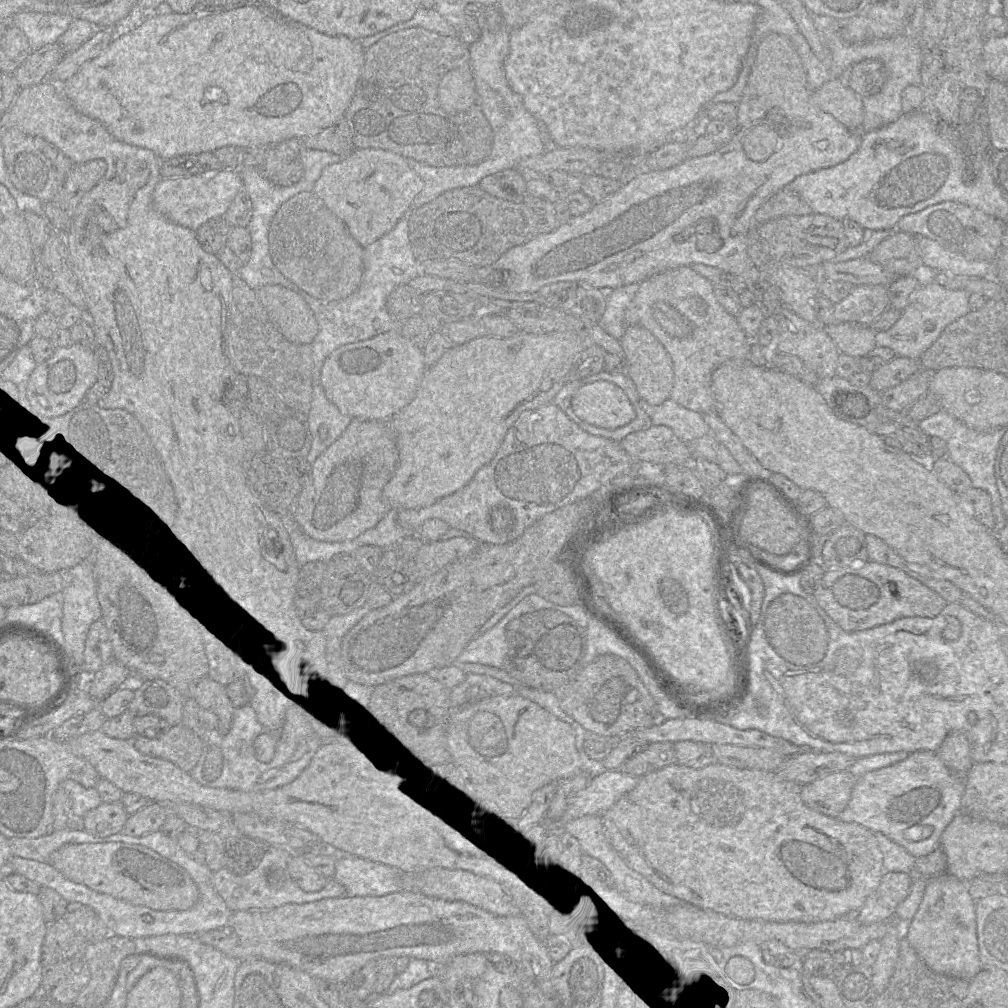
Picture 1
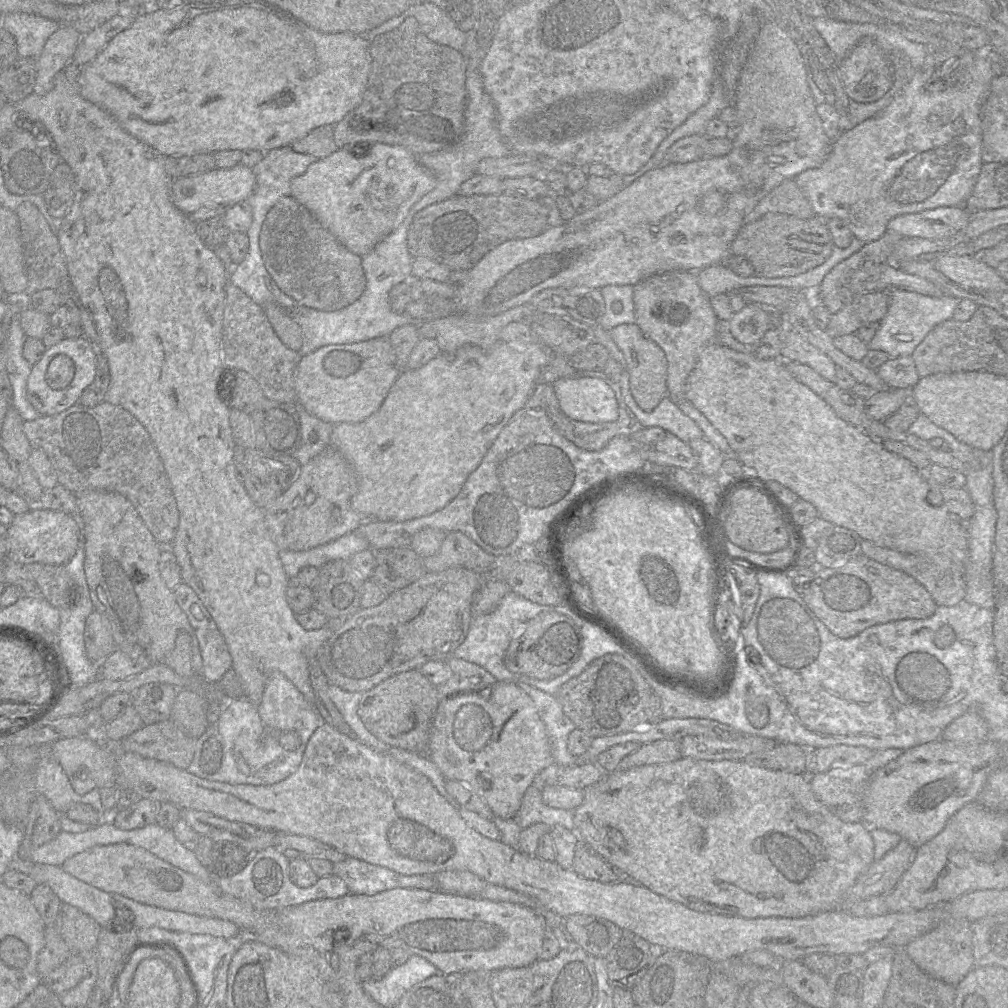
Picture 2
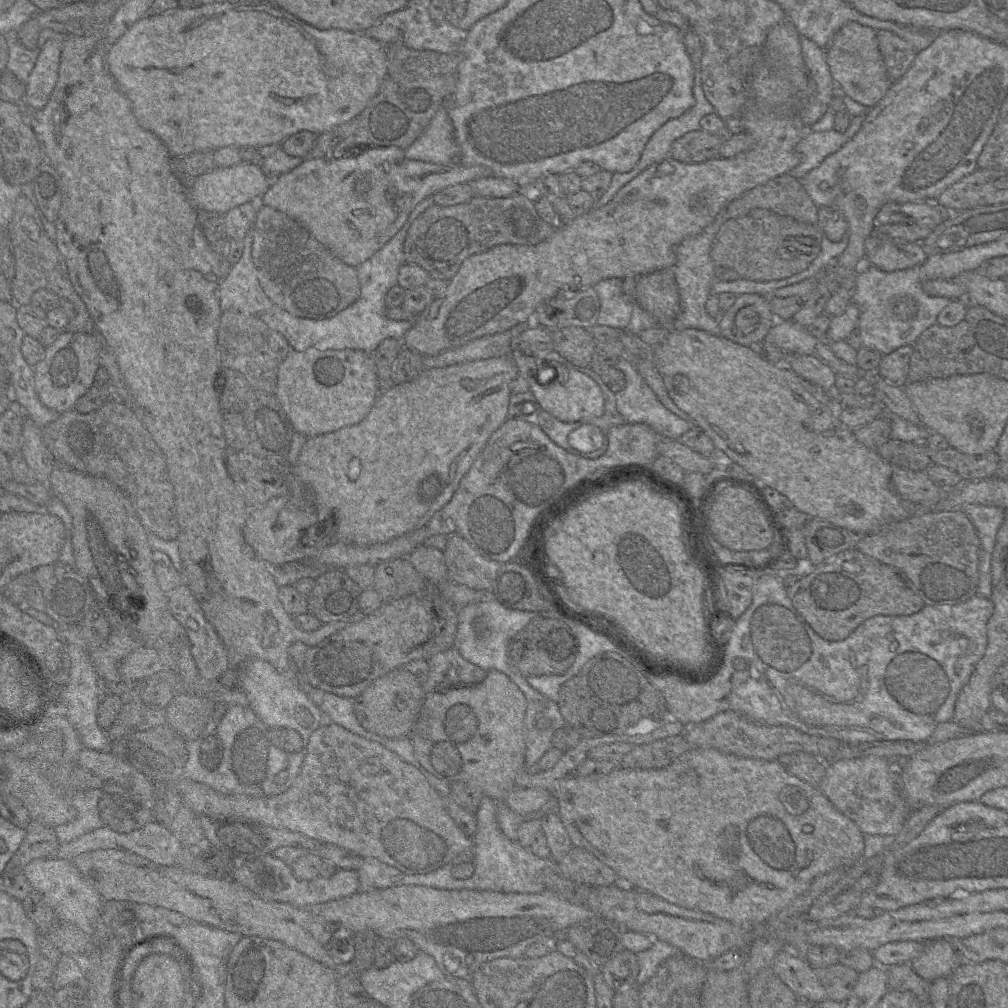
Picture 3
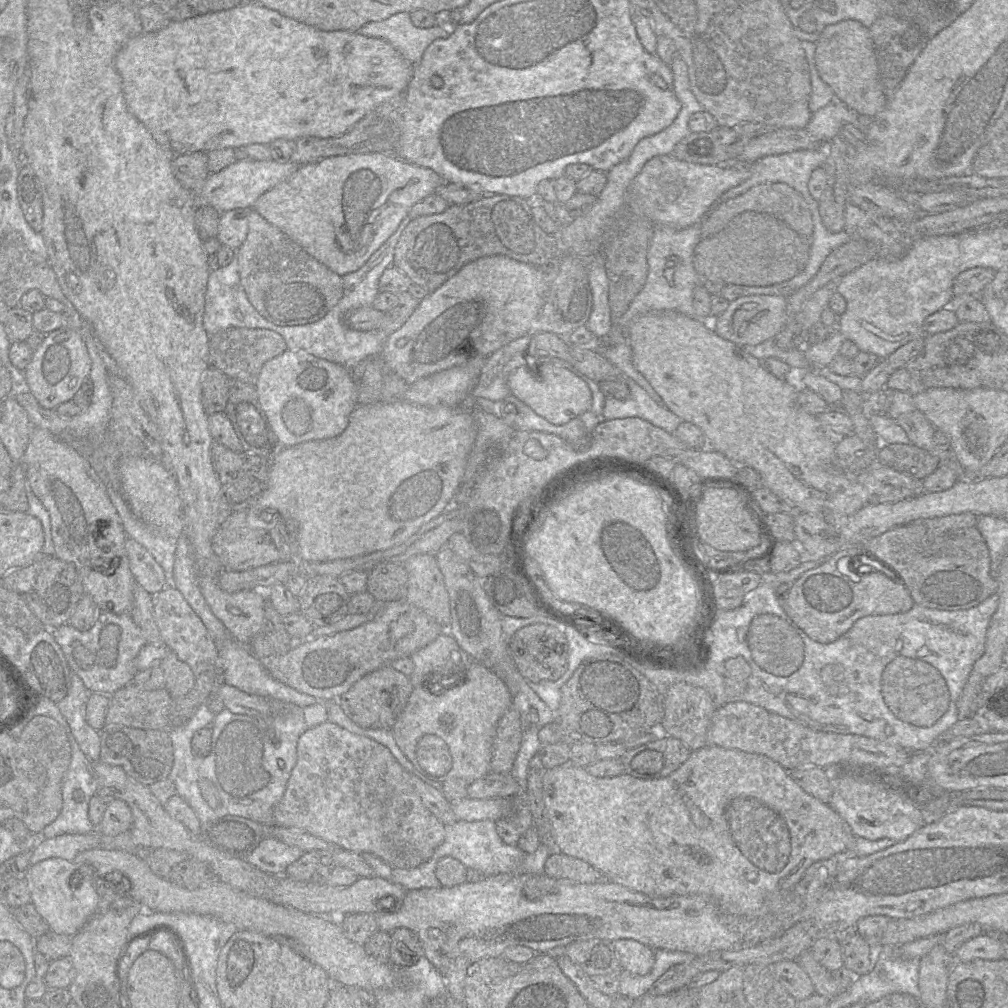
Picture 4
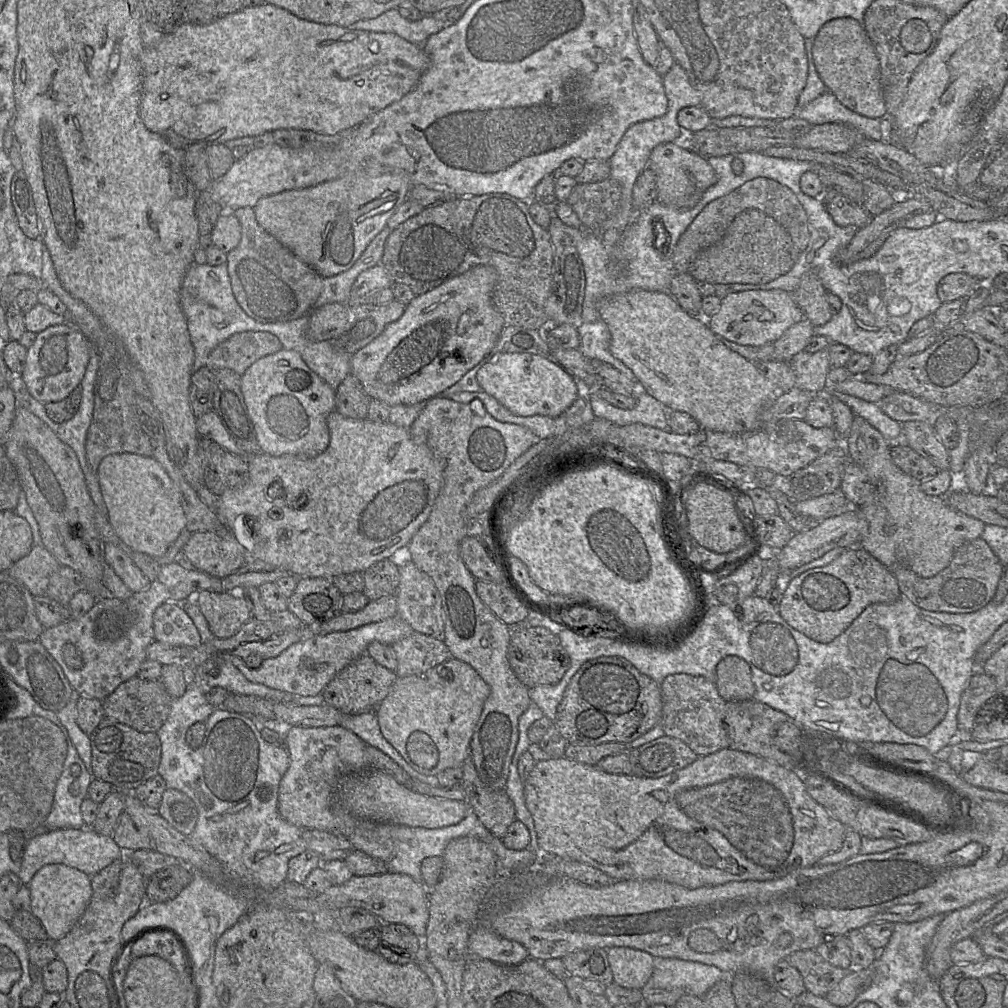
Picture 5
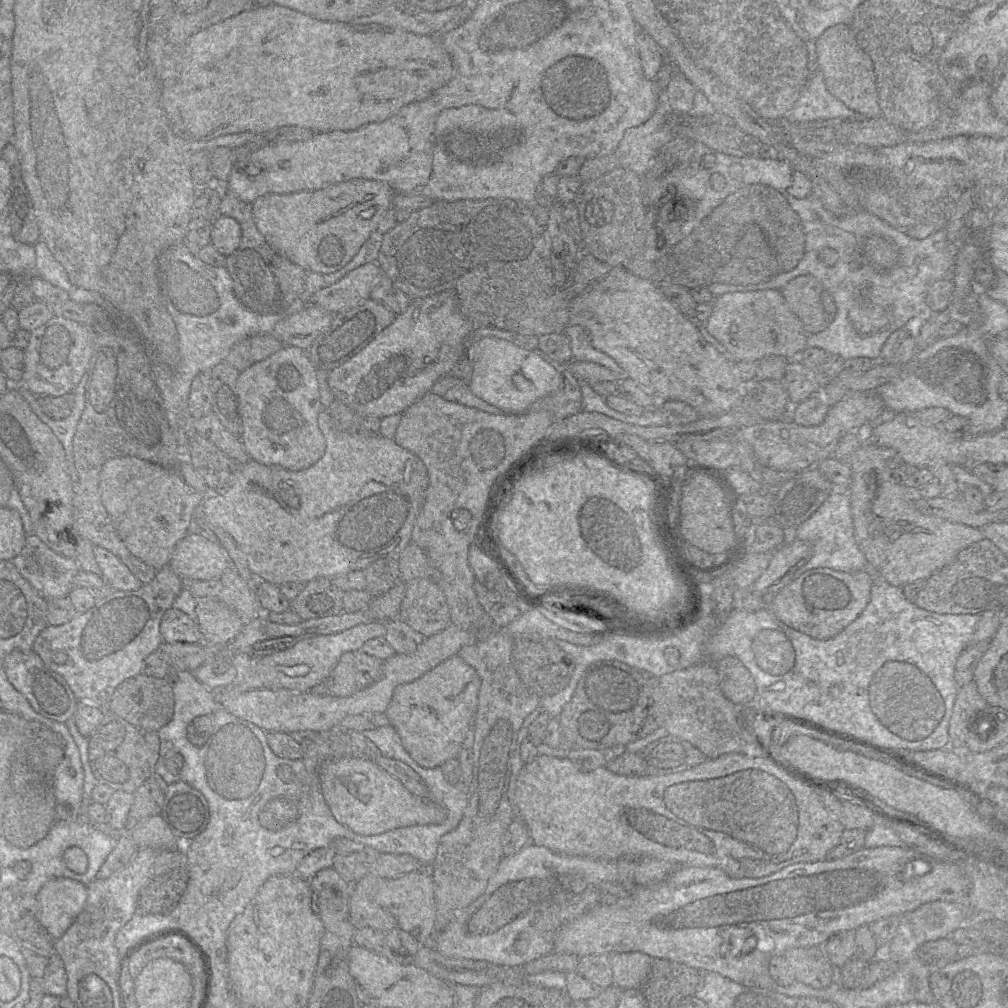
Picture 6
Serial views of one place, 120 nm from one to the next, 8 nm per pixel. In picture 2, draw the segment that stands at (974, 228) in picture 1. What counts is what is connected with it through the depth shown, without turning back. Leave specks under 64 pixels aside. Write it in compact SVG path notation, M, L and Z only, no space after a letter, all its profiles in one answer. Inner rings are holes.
M942 206L919 212L900 214L888 223L888 229L903 237L942 239L963 229L971 211L964 206Z

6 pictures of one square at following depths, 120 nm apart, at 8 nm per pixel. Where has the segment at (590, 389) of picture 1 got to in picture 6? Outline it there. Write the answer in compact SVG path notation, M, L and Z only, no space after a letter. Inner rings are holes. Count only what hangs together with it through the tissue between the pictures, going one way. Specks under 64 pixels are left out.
M486 336L471 343L467 341L465 356L472 364L472 376L467 383L470 391L508 415L521 414L535 401L556 392L562 386L561 373L537 353L505 339Z

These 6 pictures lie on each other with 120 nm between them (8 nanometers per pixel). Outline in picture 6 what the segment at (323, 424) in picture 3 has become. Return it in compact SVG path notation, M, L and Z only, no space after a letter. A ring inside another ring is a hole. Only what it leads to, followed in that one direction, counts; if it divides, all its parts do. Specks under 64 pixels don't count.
M283 345L276 353L239 372L236 390L242 420L240 439L250 459L268 466L300 471L310 467L322 457L326 443L318 427L318 415L323 405L316 370L304 350L296 346Z

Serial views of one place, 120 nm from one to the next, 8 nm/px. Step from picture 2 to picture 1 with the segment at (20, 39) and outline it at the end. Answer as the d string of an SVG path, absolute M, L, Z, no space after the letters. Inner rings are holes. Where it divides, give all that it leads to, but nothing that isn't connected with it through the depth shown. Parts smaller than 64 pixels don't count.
M35 11L18 12L10 18L10 23L24 32L32 51L46 44L58 42L71 21L69 15Z

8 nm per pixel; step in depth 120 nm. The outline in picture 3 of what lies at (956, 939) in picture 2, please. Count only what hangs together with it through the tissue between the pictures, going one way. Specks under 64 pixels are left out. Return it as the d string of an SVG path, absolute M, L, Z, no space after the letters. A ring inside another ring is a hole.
M941 938L926 942L923 953L910 964L921 978L930 982L940 977L950 977L960 963L954 941Z

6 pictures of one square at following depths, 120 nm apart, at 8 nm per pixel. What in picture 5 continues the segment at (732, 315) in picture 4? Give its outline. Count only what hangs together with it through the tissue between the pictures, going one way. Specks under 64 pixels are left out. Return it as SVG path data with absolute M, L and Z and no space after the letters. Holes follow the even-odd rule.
M756 290L733 293L721 300L719 311L707 319L707 326L718 338L741 346L762 347L774 343L789 327L803 318L791 293Z

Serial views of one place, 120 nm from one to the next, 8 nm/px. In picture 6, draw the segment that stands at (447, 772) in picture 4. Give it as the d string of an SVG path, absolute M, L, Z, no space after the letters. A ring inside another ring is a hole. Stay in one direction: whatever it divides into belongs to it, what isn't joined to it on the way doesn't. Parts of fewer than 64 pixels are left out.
M455 655L421 677L397 686L385 713L390 725L398 732L404 748L418 764L426 768L440 767L446 760L457 758L466 734L474 722L479 689L480 679L475 670Z

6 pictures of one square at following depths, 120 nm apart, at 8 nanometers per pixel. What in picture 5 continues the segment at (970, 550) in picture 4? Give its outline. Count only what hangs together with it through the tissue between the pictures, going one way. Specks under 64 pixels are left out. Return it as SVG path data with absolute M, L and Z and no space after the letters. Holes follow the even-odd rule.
M977 538L958 547L949 565L931 578L920 577L905 565L895 565L890 570L901 594L916 606L936 612L971 613L994 598L1004 566L989 545Z

